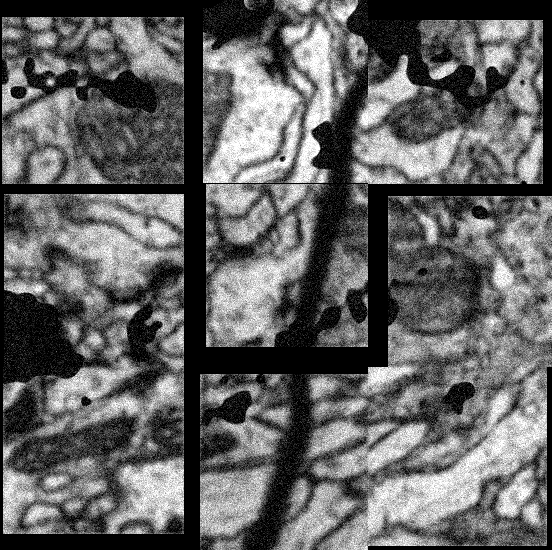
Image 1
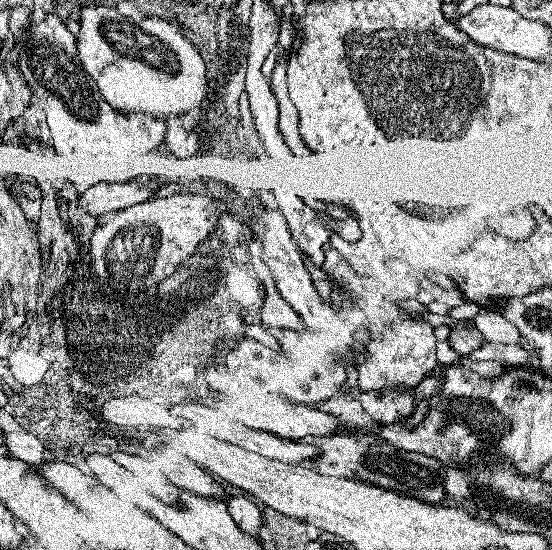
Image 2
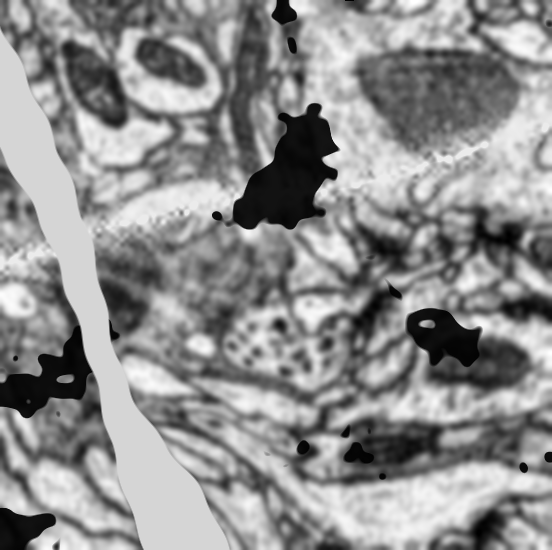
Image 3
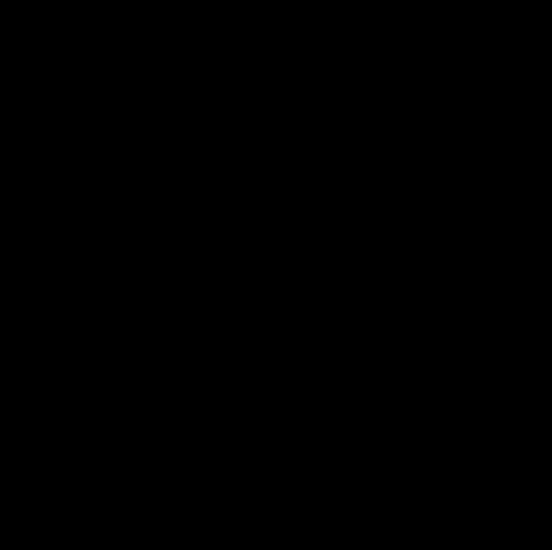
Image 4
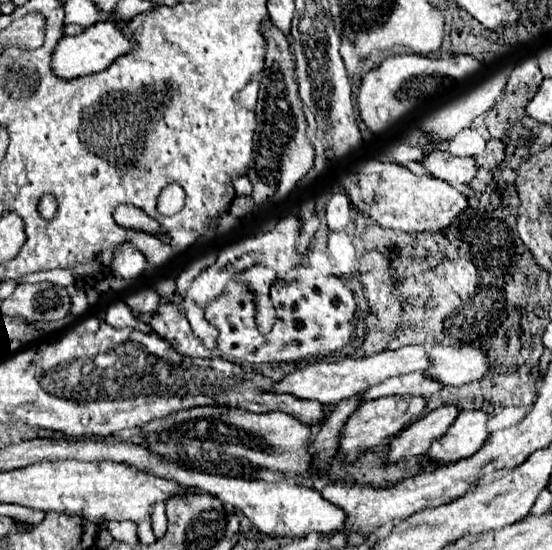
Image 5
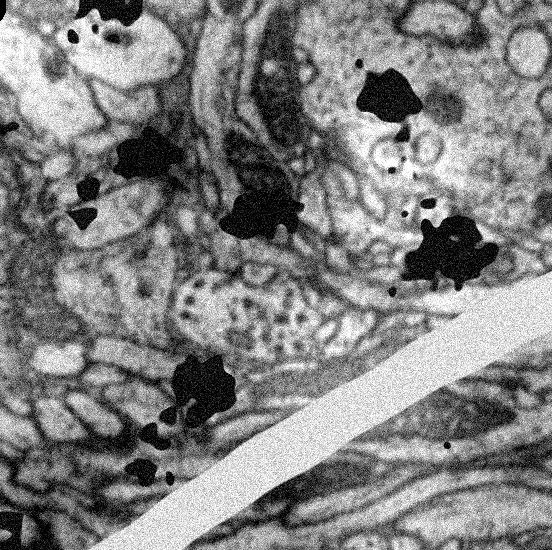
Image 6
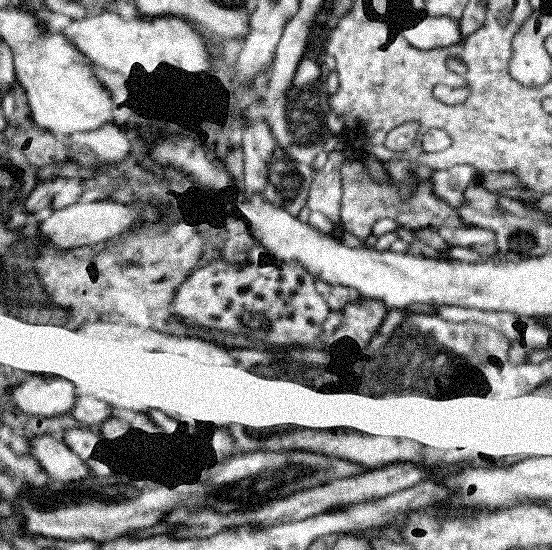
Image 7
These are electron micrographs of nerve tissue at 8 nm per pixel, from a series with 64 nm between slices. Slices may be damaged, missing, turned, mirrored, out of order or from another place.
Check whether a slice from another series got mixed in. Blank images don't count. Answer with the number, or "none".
none

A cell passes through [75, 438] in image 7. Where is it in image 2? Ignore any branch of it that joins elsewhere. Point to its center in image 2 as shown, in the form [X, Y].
[183, 473]

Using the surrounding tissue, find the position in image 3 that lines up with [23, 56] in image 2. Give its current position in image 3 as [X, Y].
[69, 76]

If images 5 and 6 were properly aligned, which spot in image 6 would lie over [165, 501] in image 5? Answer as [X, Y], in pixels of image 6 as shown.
[390, 539]

